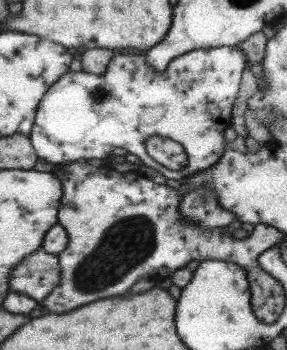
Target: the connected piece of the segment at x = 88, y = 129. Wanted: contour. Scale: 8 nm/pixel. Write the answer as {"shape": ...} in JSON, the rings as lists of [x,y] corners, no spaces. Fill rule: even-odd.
{"shape":[[[238,46],[191,50],[173,58],[163,72],[153,70],[146,61],[145,53],[139,56],[115,54],[103,74],[91,74],[83,70],[76,72],[71,69],[62,74],[39,102],[28,137],[36,155],[51,164],[87,161],[92,158],[105,160],[114,148],[123,148],[128,154],[138,156],[141,164],[157,170],[165,178],[183,179],[213,166],[228,148],[223,132],[231,124],[231,110],[239,94],[241,74],[248,67],[246,57]],[[154,134],[170,138],[185,149],[188,163],[181,170],[171,170],[148,155],[145,141]]]}

